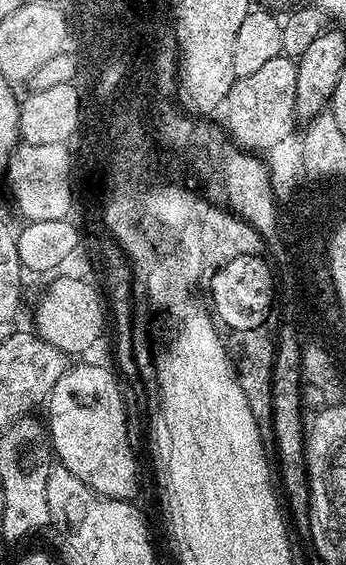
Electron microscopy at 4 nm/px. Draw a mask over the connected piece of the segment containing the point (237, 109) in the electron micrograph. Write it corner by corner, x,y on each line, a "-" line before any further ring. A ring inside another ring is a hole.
286,54
272,57
256,73
239,75
235,78
232,89
224,104
226,111
225,130
229,138
239,147
280,145
289,135
295,134
296,116
296,69
297,62

